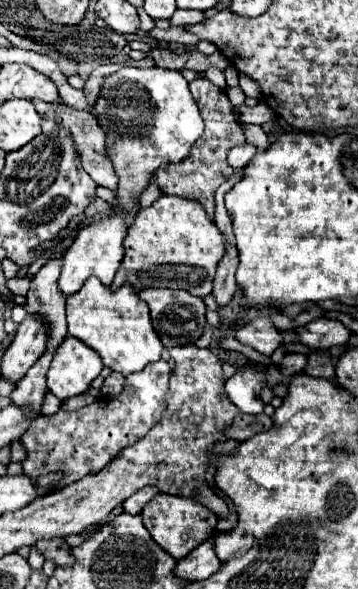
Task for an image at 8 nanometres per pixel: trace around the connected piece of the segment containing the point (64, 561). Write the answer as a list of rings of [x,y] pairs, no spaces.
[[[58,536],[56,540],[36,540],[34,548],[46,560],[52,560],[56,566],[72,564],[72,546],[62,536]]]

